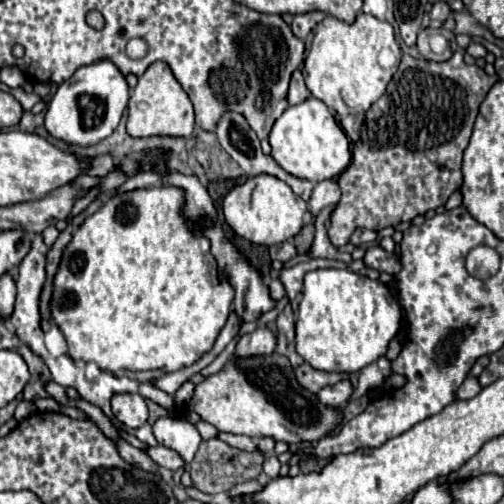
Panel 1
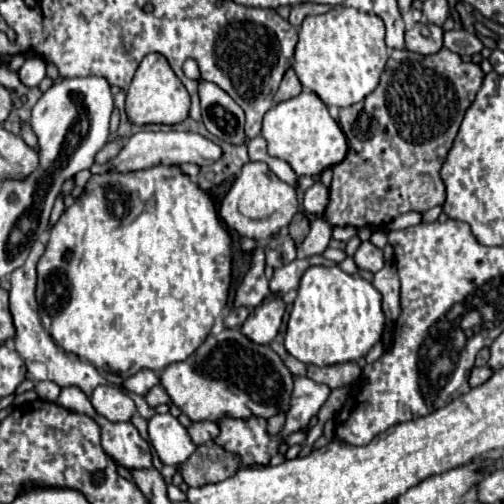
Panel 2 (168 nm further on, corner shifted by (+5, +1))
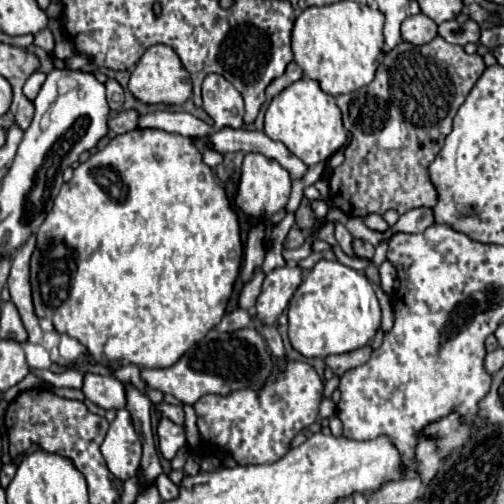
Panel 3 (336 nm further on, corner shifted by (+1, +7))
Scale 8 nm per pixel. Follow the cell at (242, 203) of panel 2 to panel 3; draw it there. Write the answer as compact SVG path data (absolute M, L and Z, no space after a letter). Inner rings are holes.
M253 152L245 154L241 182L239 182L239 190L237 190L237 198L235 198L235 204L243 212L257 216L257 218L259 216L273 216L275 212L279 212L281 208L287 206L289 192L291 192L289 172L285 172L285 168L281 168L281 164L277 164L277 160L271 160L267 156L253 154Z

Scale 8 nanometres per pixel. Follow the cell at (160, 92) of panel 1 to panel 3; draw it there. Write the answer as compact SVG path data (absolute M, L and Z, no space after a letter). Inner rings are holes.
M157 44L151 46L137 62L129 78L129 90L135 98L139 98L145 104L183 104L191 98L191 78L175 50L171 46Z

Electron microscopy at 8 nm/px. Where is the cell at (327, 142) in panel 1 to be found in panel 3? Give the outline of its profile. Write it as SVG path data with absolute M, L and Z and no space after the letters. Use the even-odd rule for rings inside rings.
M301 78L277 94L265 112L265 134L283 142L291 154L303 160L307 166L331 158L347 142L347 130L341 122L341 110L335 98L325 94L311 78Z

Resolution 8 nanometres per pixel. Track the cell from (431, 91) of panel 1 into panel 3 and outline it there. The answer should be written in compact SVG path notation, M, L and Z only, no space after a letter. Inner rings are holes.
M441 36L421 46L401 42L389 50L371 84L337 98L351 140L345 162L329 180L331 202L347 216L359 218L371 212L381 216L391 208L405 214L411 208L435 206L437 192L429 182L427 166L441 150L459 106L483 70L485 62L479 54L469 56L463 46L449 44Z

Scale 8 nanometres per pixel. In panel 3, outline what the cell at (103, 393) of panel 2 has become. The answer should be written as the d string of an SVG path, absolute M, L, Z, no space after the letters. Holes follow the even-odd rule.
M87 372L83 376L83 394L101 408L125 408L125 388L113 376L101 376Z

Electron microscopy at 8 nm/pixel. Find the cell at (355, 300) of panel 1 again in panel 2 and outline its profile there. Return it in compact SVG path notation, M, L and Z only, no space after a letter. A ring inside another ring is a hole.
M311 266L299 284L299 294L287 322L285 348L305 364L329 366L357 362L381 340L385 314L381 294L359 274L347 274L339 266Z

